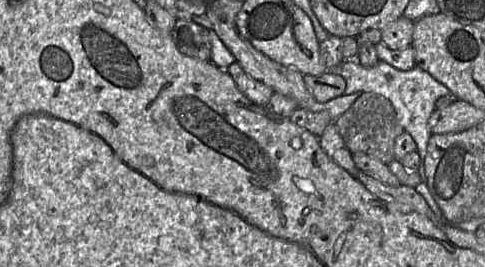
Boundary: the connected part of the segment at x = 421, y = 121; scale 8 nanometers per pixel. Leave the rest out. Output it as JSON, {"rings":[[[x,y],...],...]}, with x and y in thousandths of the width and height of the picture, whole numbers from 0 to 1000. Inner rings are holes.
{"rings":[[[736,217],[726,228],[709,228],[697,258],[678,273],[701,277],[711,300],[713,330],[707,356],[724,356],[734,345],[769,345],[804,375],[816,416],[821,457],[858,536],[860,569],[868,588],[868,629],[862,644],[870,682],[876,682],[872,599],[880,569],[882,528],[891,506],[882,449],[899,408],[901,371],[932,356],[928,337],[866,251],[856,247],[847,262],[829,266],[788,228],[781,228],[769,251],[748,251]]]}

